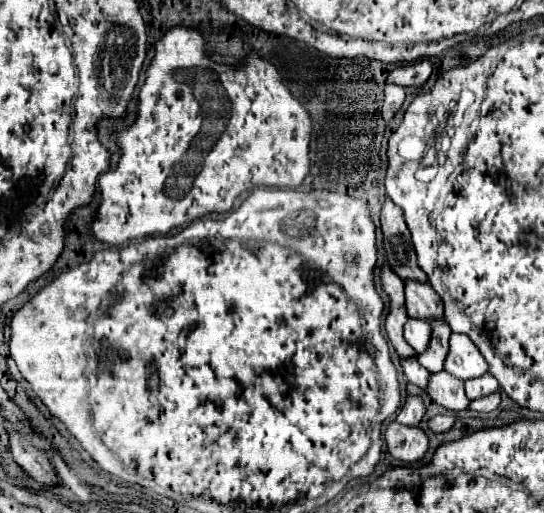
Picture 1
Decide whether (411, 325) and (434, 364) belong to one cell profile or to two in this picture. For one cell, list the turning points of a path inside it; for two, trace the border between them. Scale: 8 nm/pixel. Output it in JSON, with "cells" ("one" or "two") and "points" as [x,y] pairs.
{"cells":"two","points":[[417,355],[423,354],[429,348],[432,337],[431,323]]}

